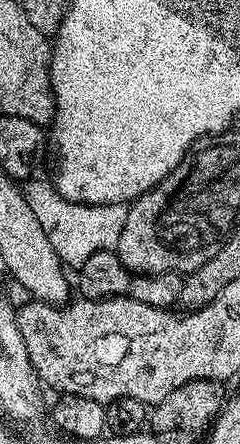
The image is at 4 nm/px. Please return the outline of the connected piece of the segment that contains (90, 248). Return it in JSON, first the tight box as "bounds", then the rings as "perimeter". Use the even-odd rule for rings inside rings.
{"bounds":[21,179,128,270],"perimeter":[[[38,179],[25,181],[21,190],[29,208],[32,209],[32,214],[36,214],[36,222],[40,222],[56,254],[62,257],[63,265],[76,270],[84,262],[88,262],[92,254],[117,249],[118,239],[124,230],[124,218],[128,218],[127,205],[77,204],[60,195],[49,179]]]}

